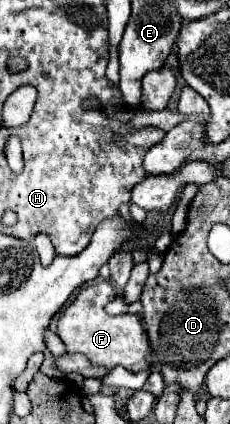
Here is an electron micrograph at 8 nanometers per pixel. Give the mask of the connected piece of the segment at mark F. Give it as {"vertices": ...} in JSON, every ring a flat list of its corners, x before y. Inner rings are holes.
{"vertices":[[95,281,85,285,75,301,59,317,59,337,65,343,67,353,83,353,93,365,103,365,109,369,121,365,129,371,149,371,151,345,143,327,143,319,139,313,123,313,117,317,107,315,105,305,115,297,117,291,109,281]]}

